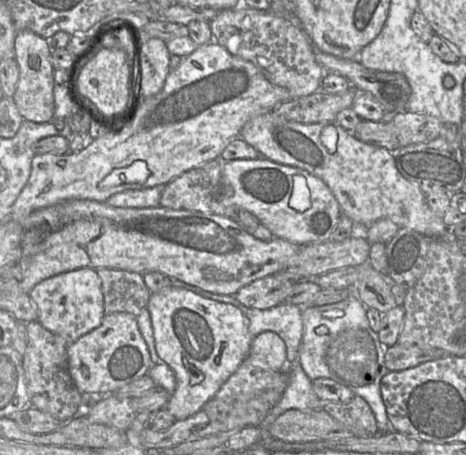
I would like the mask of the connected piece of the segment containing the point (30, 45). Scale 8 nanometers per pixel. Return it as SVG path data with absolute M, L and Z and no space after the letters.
M30 30L17 32L14 40L14 59L19 67L19 79L12 99L23 120L48 123L54 117L53 72L55 68L51 62L51 51L49 40Z

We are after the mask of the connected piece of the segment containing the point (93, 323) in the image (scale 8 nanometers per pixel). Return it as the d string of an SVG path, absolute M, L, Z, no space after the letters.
M80 268L47 278L35 285L28 295L37 309L37 320L68 345L98 327L105 315L101 281L93 268Z

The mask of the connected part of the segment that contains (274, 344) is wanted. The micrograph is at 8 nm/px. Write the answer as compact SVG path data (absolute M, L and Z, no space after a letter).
M264 331L252 338L247 358L255 366L280 372L287 365L286 345L275 332Z

